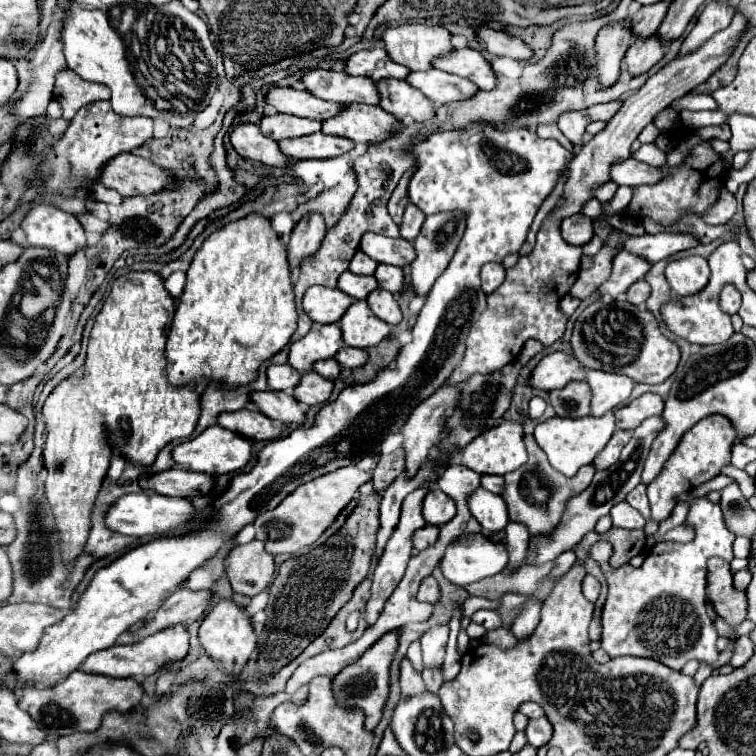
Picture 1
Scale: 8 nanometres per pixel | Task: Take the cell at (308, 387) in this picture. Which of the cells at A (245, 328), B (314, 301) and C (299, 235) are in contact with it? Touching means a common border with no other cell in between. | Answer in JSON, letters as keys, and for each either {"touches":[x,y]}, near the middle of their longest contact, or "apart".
{"A":"apart","B":"apart","C":"apart"}

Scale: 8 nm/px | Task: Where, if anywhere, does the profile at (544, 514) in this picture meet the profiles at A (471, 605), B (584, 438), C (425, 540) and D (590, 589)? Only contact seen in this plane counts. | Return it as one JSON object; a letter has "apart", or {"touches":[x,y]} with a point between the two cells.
{"A":"apart","B":{"touches":[550,462]},"C":"apart","D":"apart"}

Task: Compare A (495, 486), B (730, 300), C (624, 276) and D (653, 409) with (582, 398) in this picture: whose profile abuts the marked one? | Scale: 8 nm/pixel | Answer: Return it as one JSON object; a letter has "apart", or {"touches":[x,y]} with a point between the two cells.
{"A":"apart","B":"apart","C":"apart","D":"apart"}

